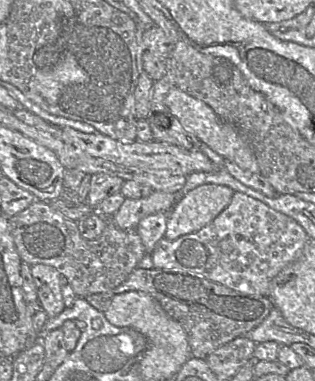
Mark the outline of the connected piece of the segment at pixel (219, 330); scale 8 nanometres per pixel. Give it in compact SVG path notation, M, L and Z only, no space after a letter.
M136 267L116 288L85 297L91 306L105 312L115 295L140 291L153 297L163 310L184 329L191 356L205 359L211 352L259 326L274 307L270 298L244 294L200 275L176 269Z

